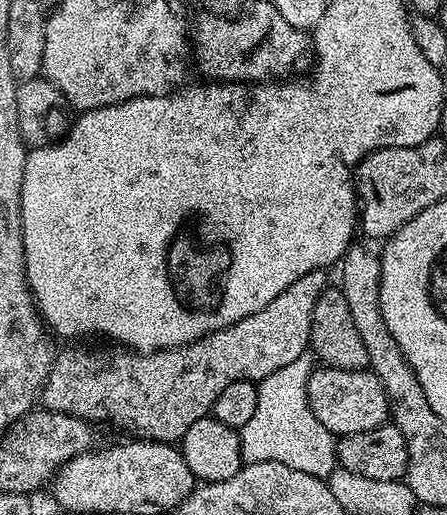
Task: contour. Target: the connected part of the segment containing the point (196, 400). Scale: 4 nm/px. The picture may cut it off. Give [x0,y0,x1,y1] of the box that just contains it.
[39,270,329,444]

